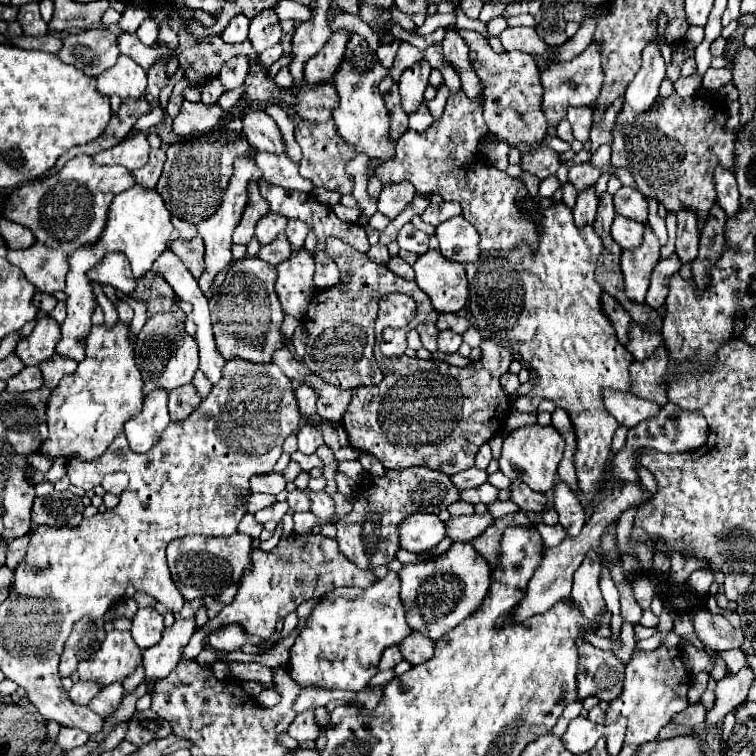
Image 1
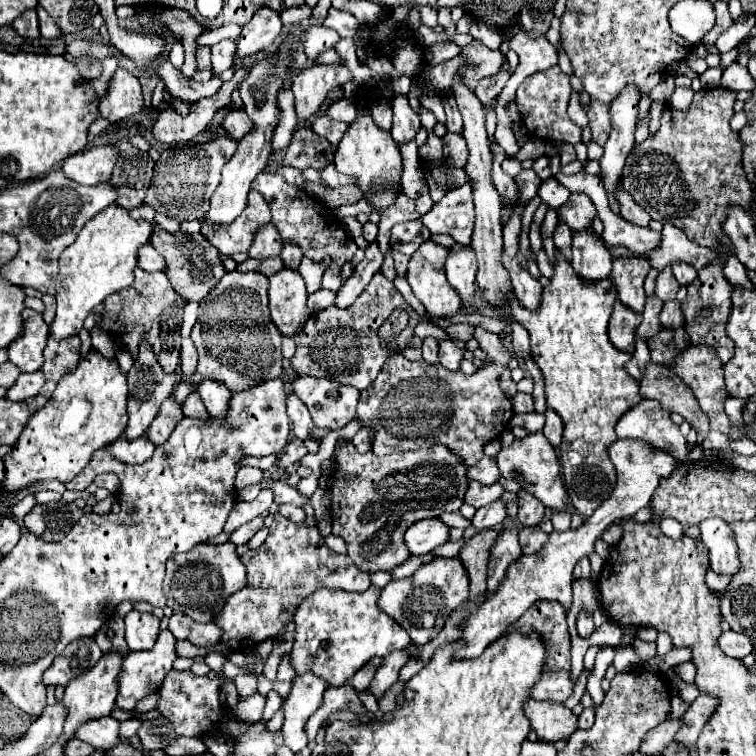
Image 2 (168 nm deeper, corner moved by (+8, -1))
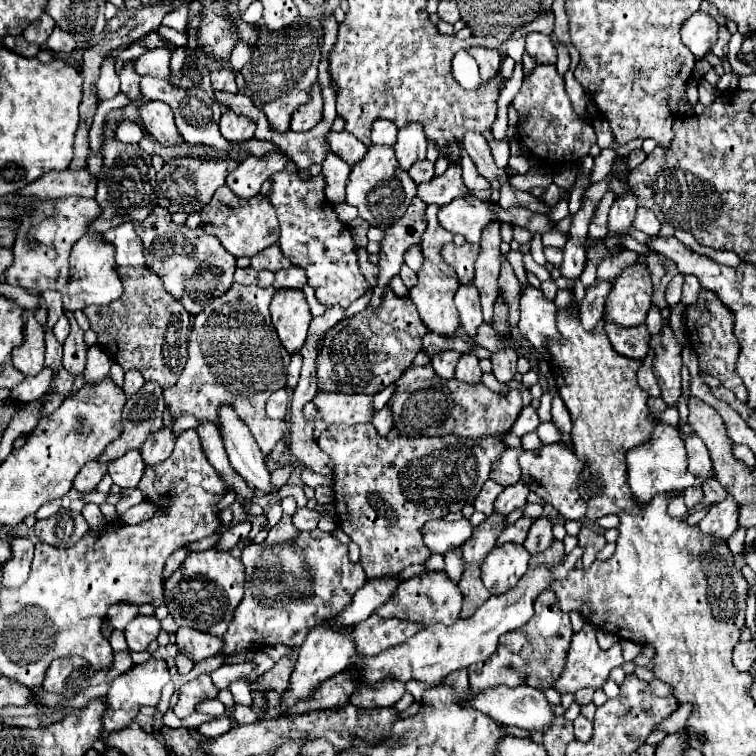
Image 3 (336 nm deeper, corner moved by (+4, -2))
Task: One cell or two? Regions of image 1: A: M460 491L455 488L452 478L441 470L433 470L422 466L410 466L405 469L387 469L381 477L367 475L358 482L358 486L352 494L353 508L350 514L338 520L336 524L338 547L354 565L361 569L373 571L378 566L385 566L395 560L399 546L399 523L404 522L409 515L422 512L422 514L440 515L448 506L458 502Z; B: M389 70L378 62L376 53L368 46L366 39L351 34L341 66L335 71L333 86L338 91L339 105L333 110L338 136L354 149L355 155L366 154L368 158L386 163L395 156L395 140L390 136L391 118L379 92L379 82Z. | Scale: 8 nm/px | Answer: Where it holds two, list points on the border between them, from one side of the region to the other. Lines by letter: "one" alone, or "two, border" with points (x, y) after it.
A: one
B: one

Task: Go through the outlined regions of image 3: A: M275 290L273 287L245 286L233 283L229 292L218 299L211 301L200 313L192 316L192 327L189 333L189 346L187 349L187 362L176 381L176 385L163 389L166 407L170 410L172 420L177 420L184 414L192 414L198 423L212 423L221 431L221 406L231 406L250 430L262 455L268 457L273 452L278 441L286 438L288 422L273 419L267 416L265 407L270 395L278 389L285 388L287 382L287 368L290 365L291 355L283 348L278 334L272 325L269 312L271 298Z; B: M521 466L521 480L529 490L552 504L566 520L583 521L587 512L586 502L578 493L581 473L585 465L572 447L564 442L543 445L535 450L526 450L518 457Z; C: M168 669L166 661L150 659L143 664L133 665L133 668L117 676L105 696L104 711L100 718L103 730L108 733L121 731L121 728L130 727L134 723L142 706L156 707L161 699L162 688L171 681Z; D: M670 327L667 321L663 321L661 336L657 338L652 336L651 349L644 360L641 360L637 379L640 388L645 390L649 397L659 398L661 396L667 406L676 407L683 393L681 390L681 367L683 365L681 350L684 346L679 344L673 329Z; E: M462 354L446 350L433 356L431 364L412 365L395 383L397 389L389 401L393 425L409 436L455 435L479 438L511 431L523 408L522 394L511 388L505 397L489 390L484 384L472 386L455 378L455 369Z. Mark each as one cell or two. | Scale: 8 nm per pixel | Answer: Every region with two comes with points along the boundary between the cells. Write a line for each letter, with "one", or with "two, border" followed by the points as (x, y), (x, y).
A: one
B: one
C: one
D: two, border (650, 349), (653, 351), (652, 370), (661, 395)
E: two, border (431, 364), (430, 366), (433, 371), (440, 378), (454, 378)

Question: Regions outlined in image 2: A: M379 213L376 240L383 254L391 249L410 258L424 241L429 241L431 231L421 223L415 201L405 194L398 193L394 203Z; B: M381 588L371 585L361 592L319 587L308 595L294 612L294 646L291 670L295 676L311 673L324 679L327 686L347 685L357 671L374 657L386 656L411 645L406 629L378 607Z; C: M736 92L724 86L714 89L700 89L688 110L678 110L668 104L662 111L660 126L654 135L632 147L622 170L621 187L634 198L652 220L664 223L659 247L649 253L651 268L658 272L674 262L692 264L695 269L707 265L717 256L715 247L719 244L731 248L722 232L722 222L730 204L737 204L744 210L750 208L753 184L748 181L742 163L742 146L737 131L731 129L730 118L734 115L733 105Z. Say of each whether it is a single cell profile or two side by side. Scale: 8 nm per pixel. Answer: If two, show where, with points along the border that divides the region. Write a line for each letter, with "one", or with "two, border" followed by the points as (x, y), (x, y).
A: two, border (419, 219), (398, 222), (390, 230), (390, 248)
B: one
C: two, border (664, 224), (669, 223), (677, 226), (692, 241), (714, 250)

